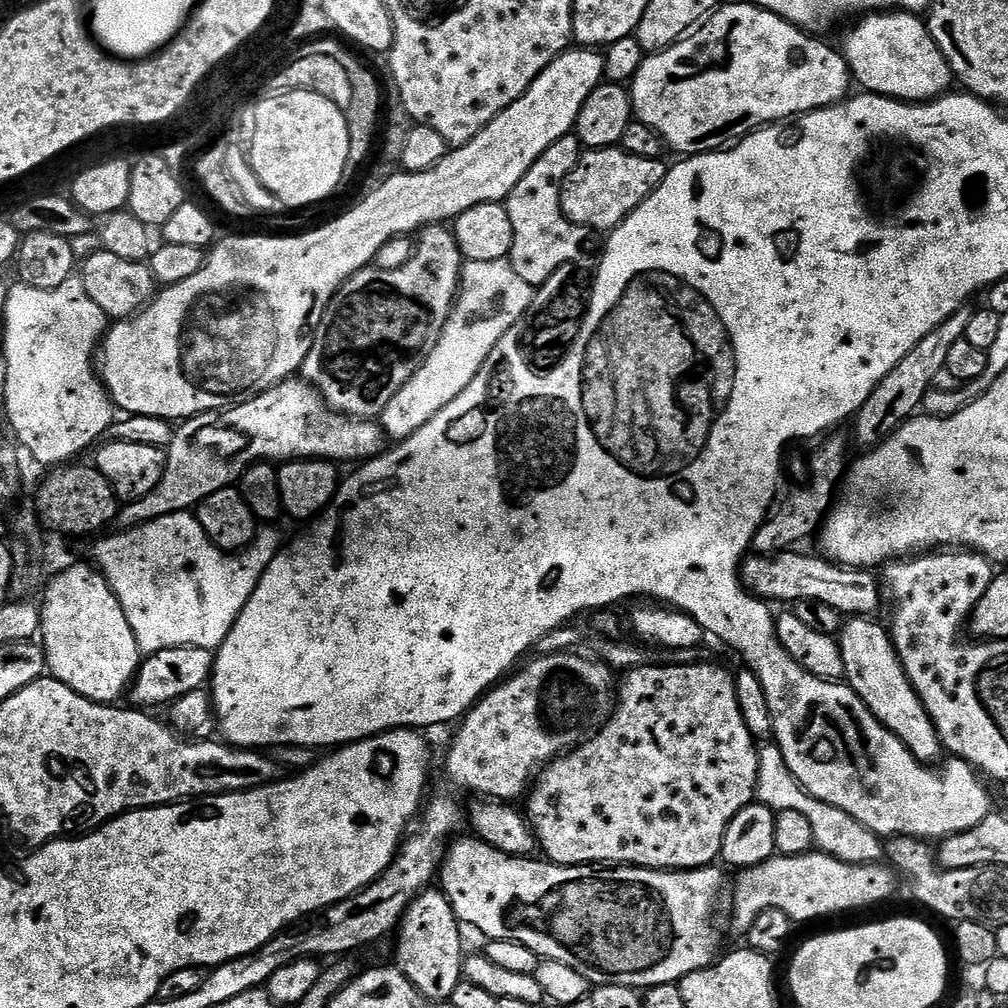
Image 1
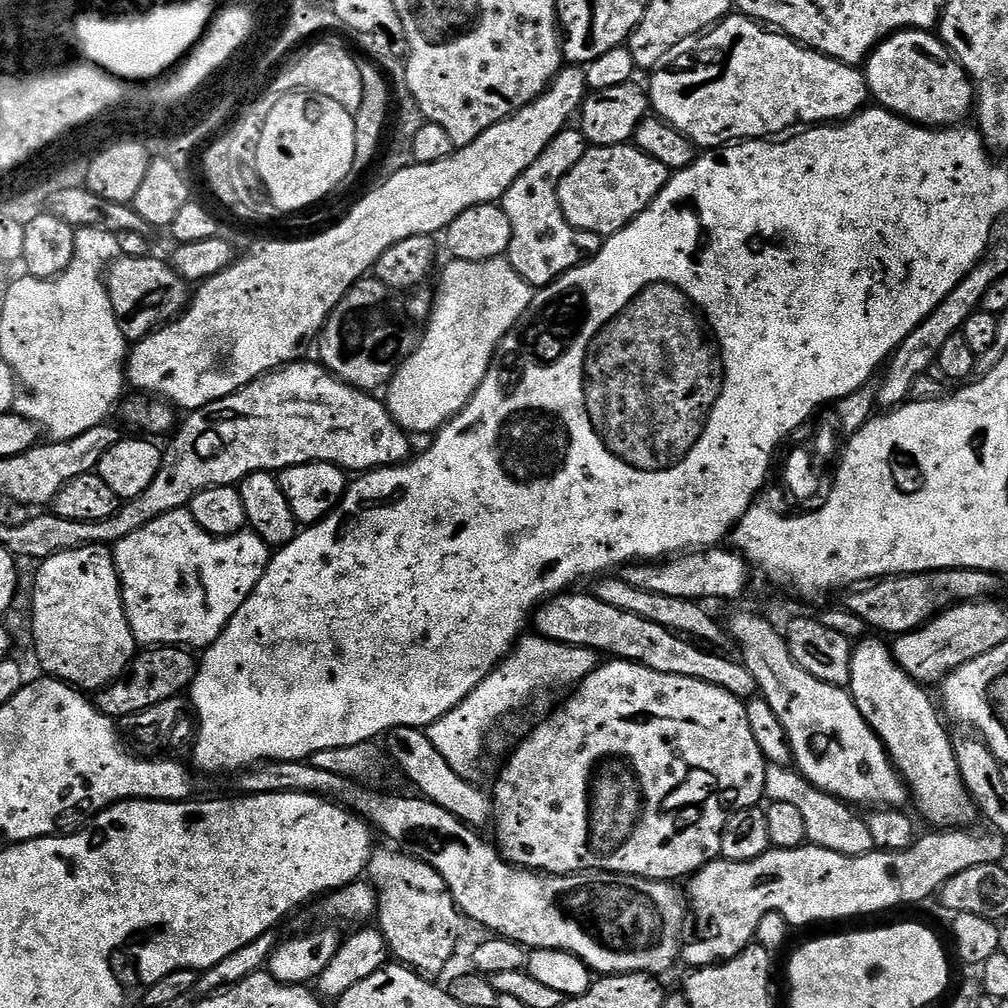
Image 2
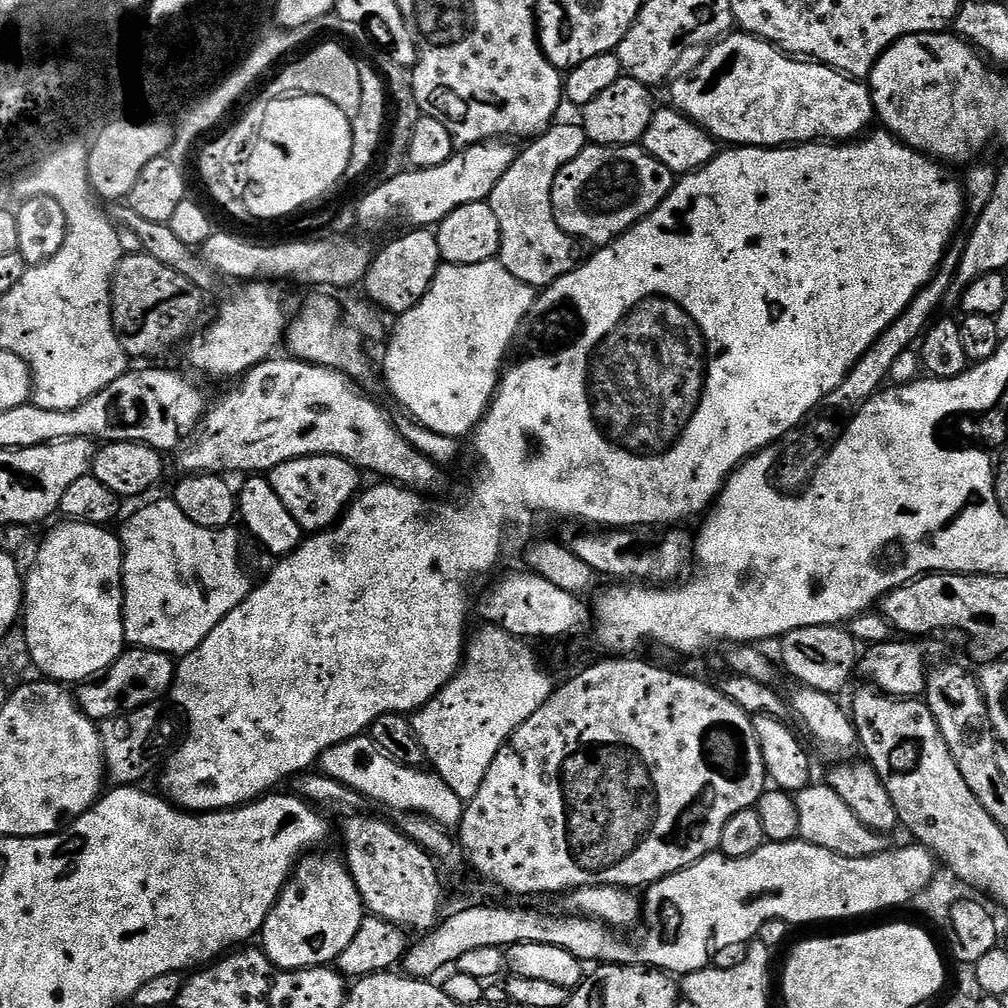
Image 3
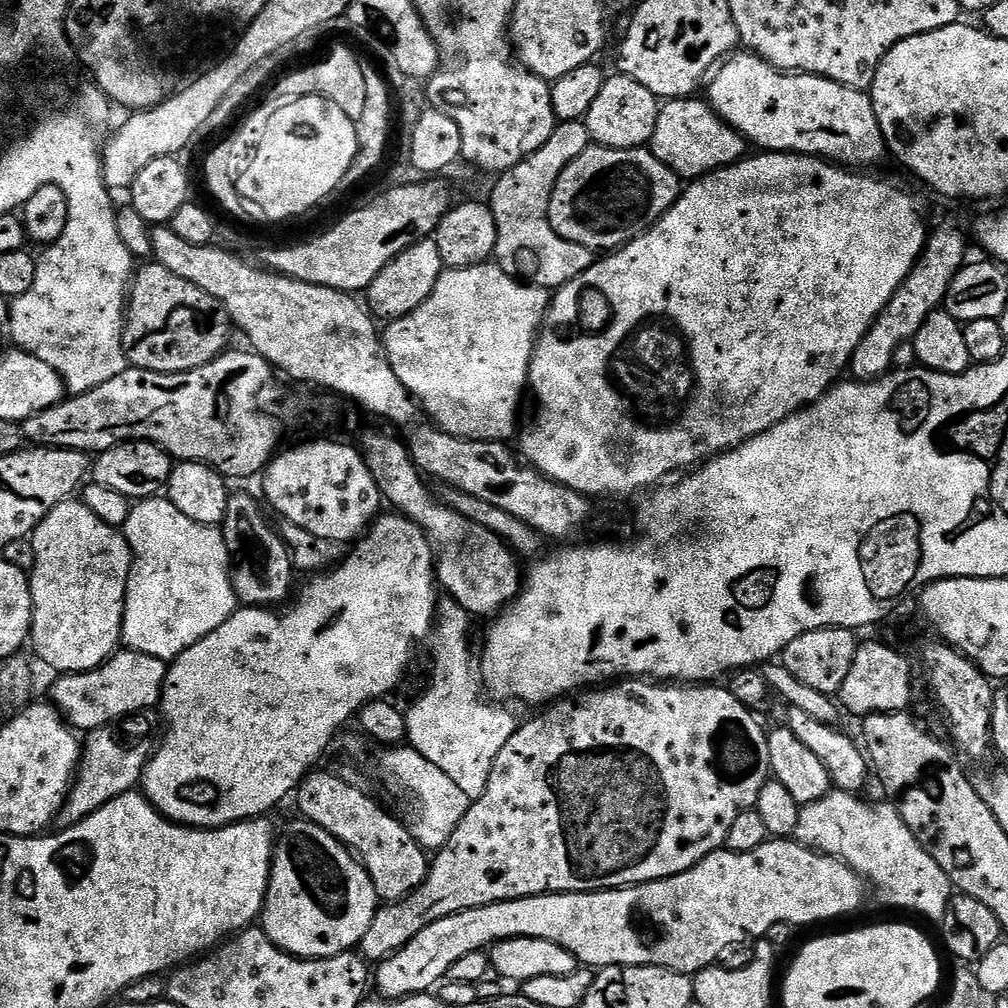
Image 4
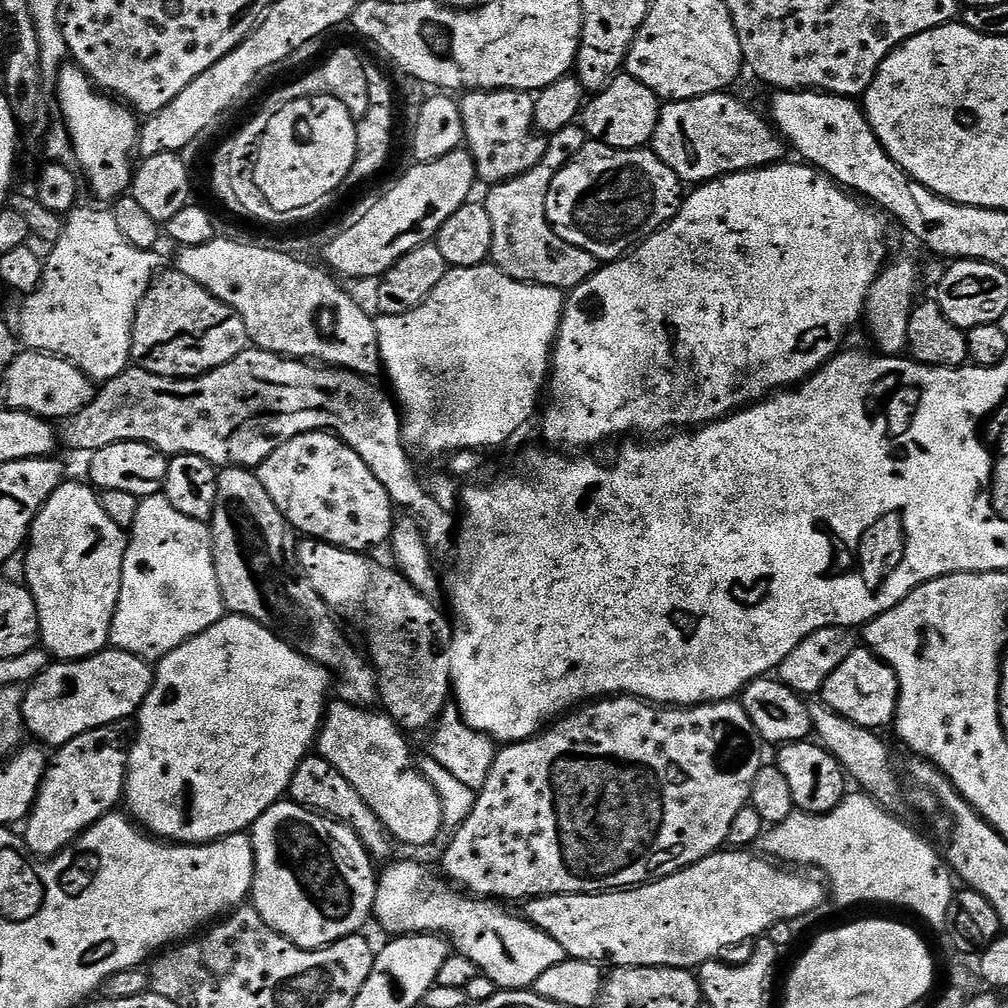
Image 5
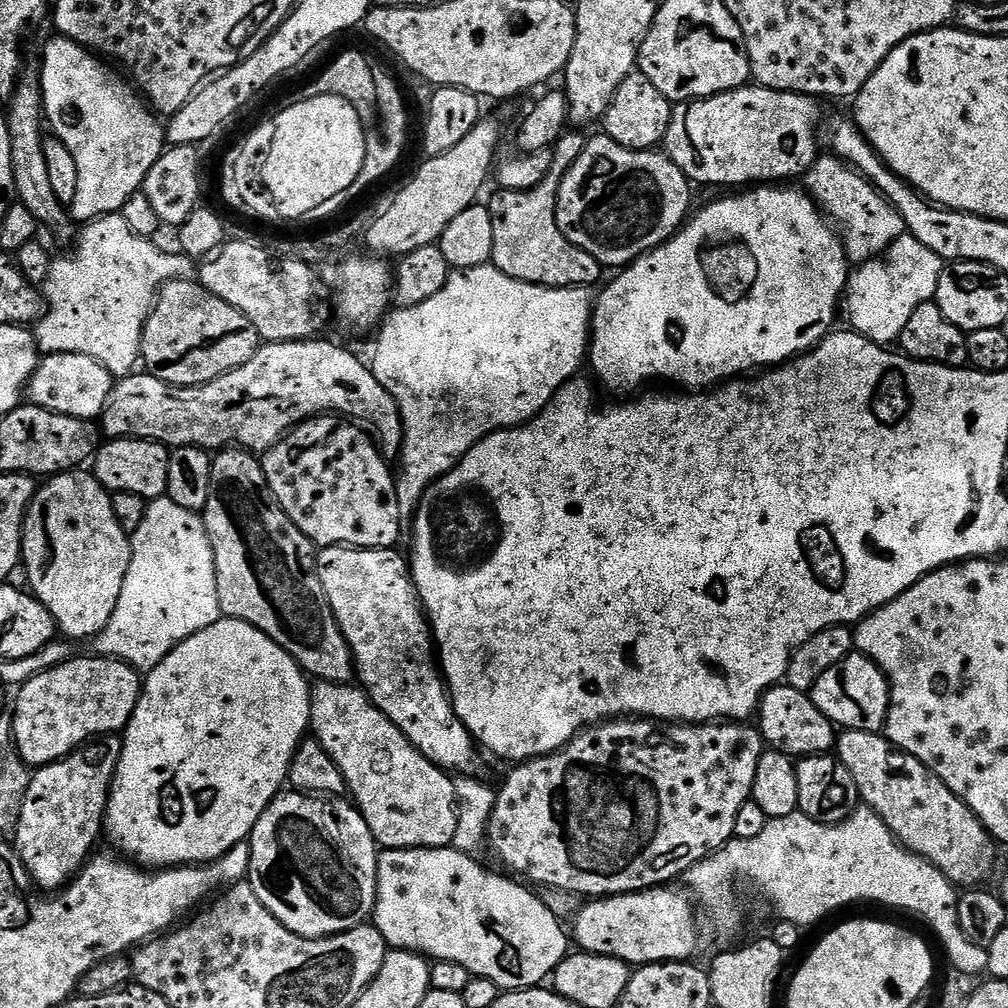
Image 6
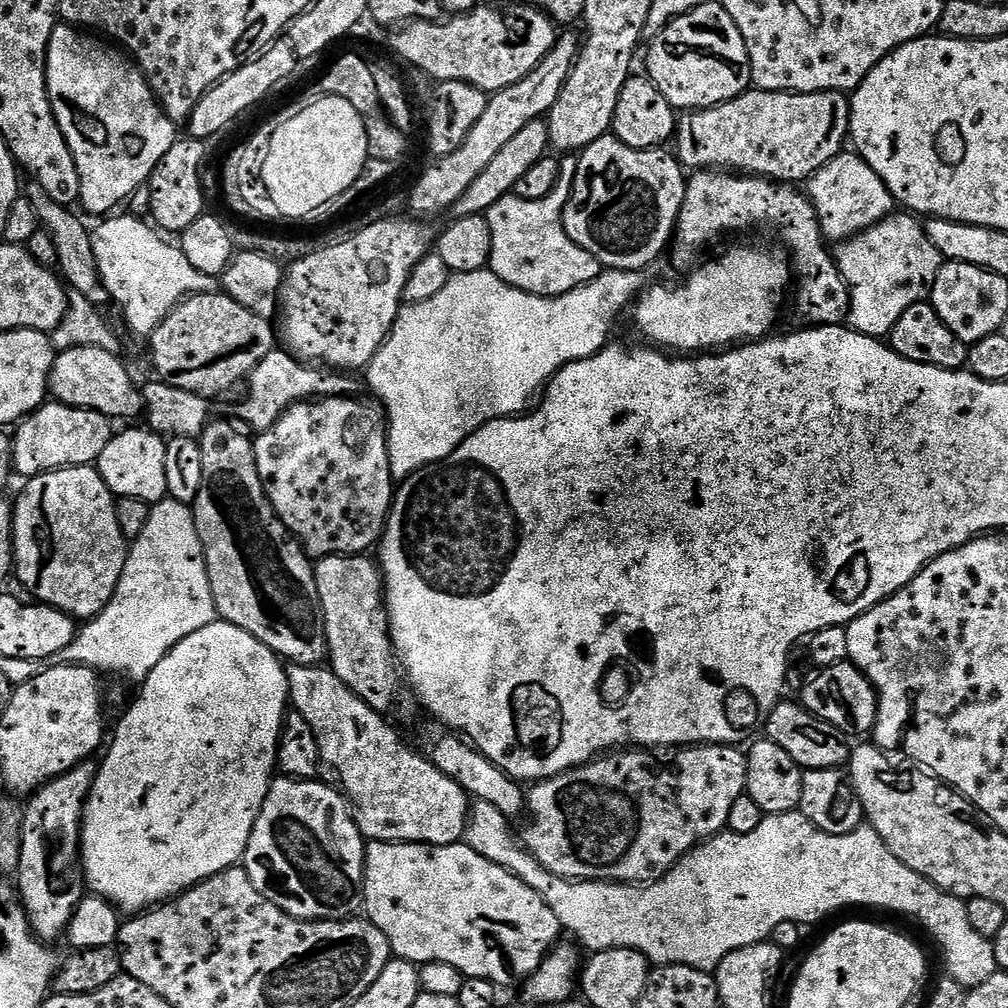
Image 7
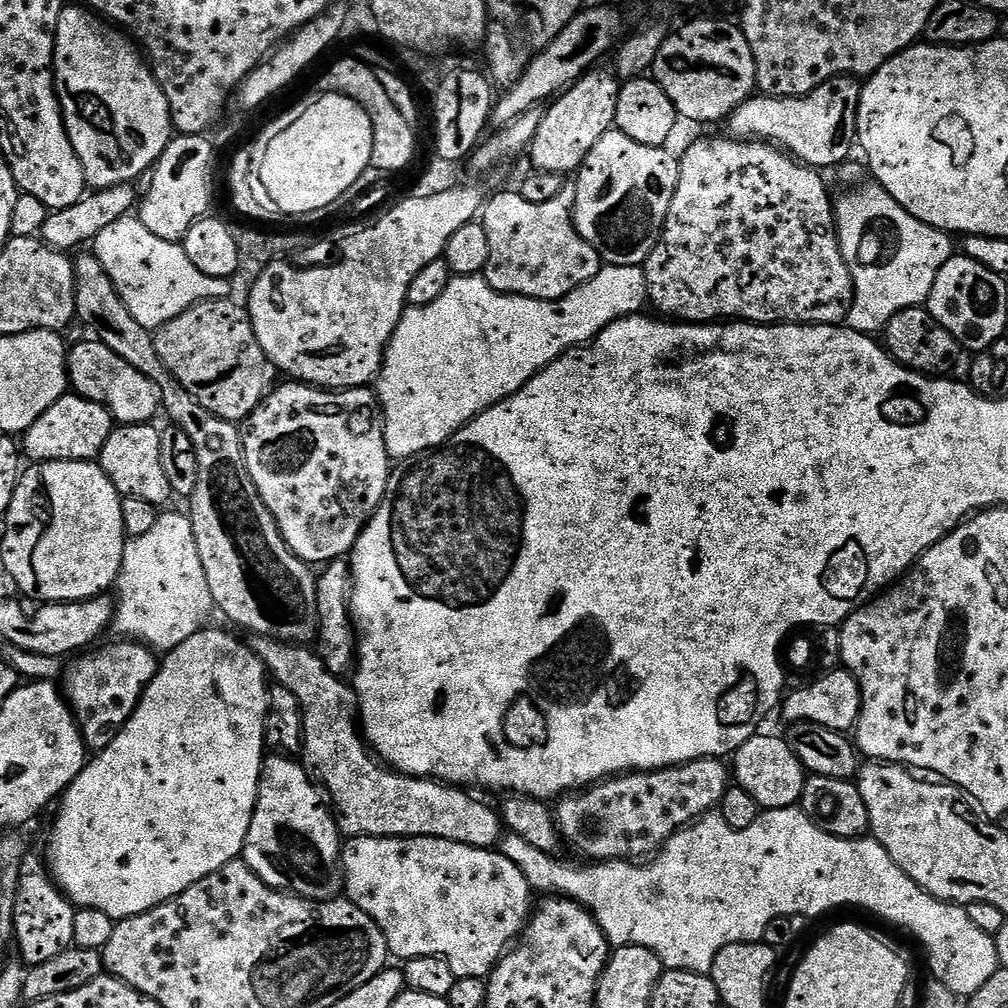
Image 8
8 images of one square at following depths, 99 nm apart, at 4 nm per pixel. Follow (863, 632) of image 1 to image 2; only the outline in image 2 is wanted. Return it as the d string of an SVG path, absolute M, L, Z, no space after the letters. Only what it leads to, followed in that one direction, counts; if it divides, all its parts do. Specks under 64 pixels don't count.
M865 638L853 647L848 688L862 718L866 718L874 734L884 743L884 749L888 751L888 757L892 760L896 771L900 773L900 779L908 785L914 804L916 800L917 810L932 823L932 826L940 830L960 830L965 826L975 825L972 823L978 820L978 809L962 782L962 774L958 774L953 737L948 737L948 732L940 721L941 713L938 708L936 713L931 698L924 693L927 691L896 665L892 649L887 643Z

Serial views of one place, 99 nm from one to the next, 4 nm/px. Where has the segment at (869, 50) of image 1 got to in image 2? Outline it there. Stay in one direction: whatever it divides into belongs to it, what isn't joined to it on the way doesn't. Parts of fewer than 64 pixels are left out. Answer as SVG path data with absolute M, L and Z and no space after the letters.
M905 30L888 37L866 61L871 99L879 107L926 128L950 128L969 119L974 108L972 79L944 45L928 30Z

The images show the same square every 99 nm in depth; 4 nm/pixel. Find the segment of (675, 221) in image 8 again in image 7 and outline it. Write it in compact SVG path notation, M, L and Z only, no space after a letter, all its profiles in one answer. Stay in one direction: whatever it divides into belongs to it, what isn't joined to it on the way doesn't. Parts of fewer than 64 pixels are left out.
M696 170L687 177L684 185L684 201L676 219L674 229L674 248L676 244L676 260L680 264L691 265L696 255L703 248L711 246L715 240L723 238L727 232L748 232L751 228L765 228L766 231L776 231L780 240L792 251L790 263L794 269L794 292L796 288L796 312L809 325L822 324L843 325L848 319L848 308L851 306L851 294L840 273L840 265L834 259L829 245L826 243L823 230L820 229L818 214L799 187L788 182L766 180L762 176L733 174L728 170Z

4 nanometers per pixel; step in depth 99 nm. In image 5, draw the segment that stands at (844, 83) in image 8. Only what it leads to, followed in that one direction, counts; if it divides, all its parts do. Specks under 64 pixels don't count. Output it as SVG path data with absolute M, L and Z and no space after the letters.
M727 91L711 92L693 100L673 100L665 103L660 110L656 133L652 135L651 151L674 174L678 174L681 182L692 186L707 184L709 180L717 180L730 172L748 172L752 168L766 168L770 164L779 164L785 159L786 141L776 131L771 119L760 112L755 112L748 104L743 104L736 96L728 96Z

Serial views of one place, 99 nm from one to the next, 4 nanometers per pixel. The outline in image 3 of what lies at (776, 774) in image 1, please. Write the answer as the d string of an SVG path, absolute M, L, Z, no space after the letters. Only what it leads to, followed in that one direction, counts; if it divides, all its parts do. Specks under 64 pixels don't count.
M813 783L795 793L795 798L800 823L799 839L807 844L822 846L843 856L877 856L882 851L881 833L864 826L858 820L858 814L854 814L854 810L850 810L850 806L846 806L846 802L842 802L842 798L838 798L836 791L827 783Z

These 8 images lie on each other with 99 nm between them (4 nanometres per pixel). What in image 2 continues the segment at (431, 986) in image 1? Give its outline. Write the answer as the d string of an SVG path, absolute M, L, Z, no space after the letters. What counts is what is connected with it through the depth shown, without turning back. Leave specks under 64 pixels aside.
M377 847L366 869L378 901L375 919L384 933L389 953L399 963L425 978L436 978L451 962L460 944L462 913L438 870L403 851L388 848Z

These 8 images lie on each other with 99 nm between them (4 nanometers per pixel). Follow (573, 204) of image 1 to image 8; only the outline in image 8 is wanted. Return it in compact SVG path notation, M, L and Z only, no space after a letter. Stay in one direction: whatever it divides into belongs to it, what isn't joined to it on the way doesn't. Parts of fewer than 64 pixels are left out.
M613 130L598 138L598 146L590 150L583 166L575 173L576 197L572 207L572 224L579 236L594 246L604 264L643 265L650 250L654 250L656 239L664 228L680 173L679 159L675 155L672 157L668 151L667 147L642 146L642 142L634 142L634 138L626 138L626 134Z

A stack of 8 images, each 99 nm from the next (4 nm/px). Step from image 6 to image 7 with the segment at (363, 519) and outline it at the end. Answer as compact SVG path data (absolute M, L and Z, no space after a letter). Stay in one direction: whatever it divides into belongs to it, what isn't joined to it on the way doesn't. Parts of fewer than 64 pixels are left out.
M325 396L313 398L292 405L284 412L266 431L255 437L254 447L256 449L256 465L258 474L264 483L264 489L268 495L268 501L274 506L278 518L288 528L289 532L296 537L304 546L309 557L319 558L322 556L355 556L367 553L367 548L375 549L380 543L380 537L384 534L384 527L388 521L388 512L392 509L392 498L394 495L394 477L390 470L390 458L388 457L388 434L386 431L386 420L379 411L375 412L368 404L363 404L360 398L350 396Z

